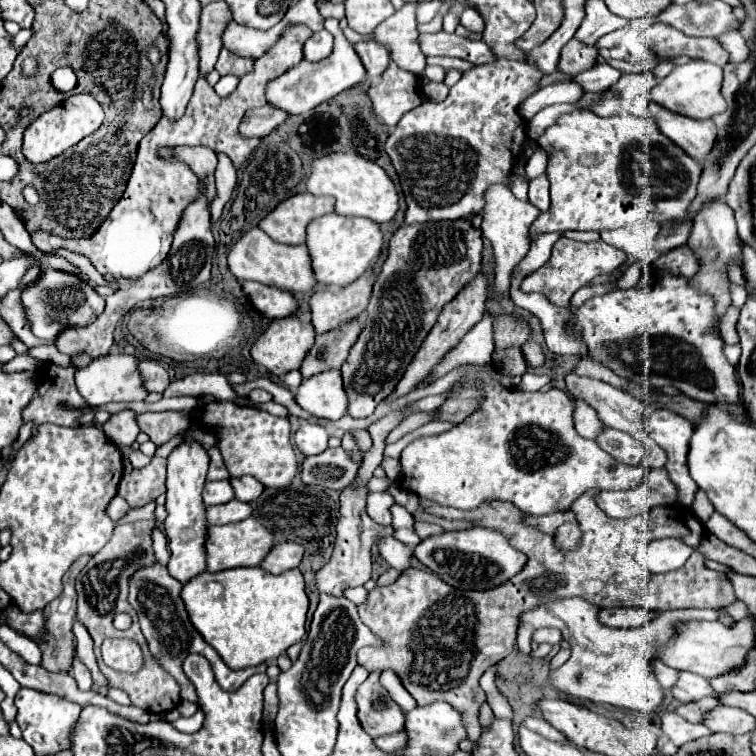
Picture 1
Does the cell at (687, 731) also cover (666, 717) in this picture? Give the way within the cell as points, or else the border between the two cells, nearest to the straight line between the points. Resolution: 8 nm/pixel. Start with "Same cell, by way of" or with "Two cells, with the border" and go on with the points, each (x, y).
Same cell, by way of (676, 727)

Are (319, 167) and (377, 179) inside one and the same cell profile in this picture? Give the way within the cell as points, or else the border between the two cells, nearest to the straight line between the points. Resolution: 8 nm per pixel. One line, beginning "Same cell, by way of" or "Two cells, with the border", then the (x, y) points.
Same cell, by way of (345, 176)

